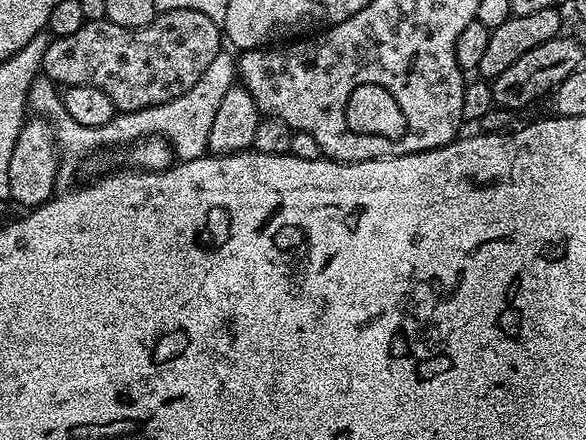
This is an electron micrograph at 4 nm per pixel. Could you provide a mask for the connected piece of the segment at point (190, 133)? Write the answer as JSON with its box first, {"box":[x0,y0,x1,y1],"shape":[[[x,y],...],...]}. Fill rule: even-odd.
{"box":[27,51,238,161],"shape":[[[222,51],[211,59],[211,67],[203,71],[199,83],[183,95],[179,95],[170,101],[160,101],[158,105],[145,105],[139,111],[130,113],[118,112],[107,123],[103,123],[97,129],[95,127],[83,127],[67,115],[67,107],[59,92],[59,86],[51,78],[38,75],[29,88],[29,102],[27,109],[30,114],[36,115],[40,120],[48,121],[53,126],[53,135],[57,138],[57,148],[69,161],[81,161],[92,149],[101,149],[104,145],[121,145],[132,143],[141,137],[162,137],[173,148],[173,156],[177,161],[190,161],[206,156],[208,139],[211,126],[214,124],[214,116],[218,112],[219,103],[229,88],[235,85],[238,76],[237,63],[234,54]]]}

